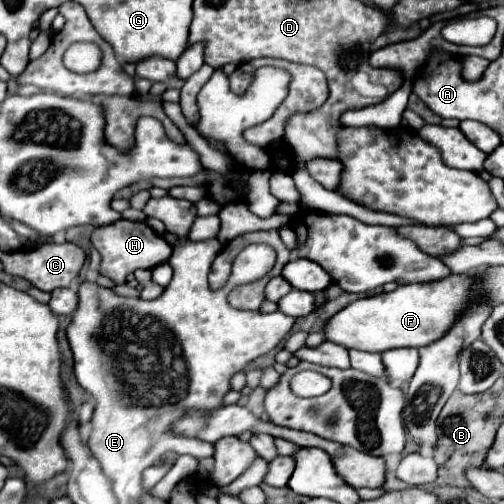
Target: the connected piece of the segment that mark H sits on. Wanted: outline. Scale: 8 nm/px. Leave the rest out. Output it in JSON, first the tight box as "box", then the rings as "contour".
{"box":[92,219,172,283],"contour":[[[120,219],[104,227],[96,227],[92,233],[92,245],[102,255],[100,273],[114,279],[116,283],[126,283],[126,275],[134,273],[136,269],[152,269],[160,263],[166,263],[172,251],[164,237],[154,233],[146,223],[132,223],[126,219]]]}

